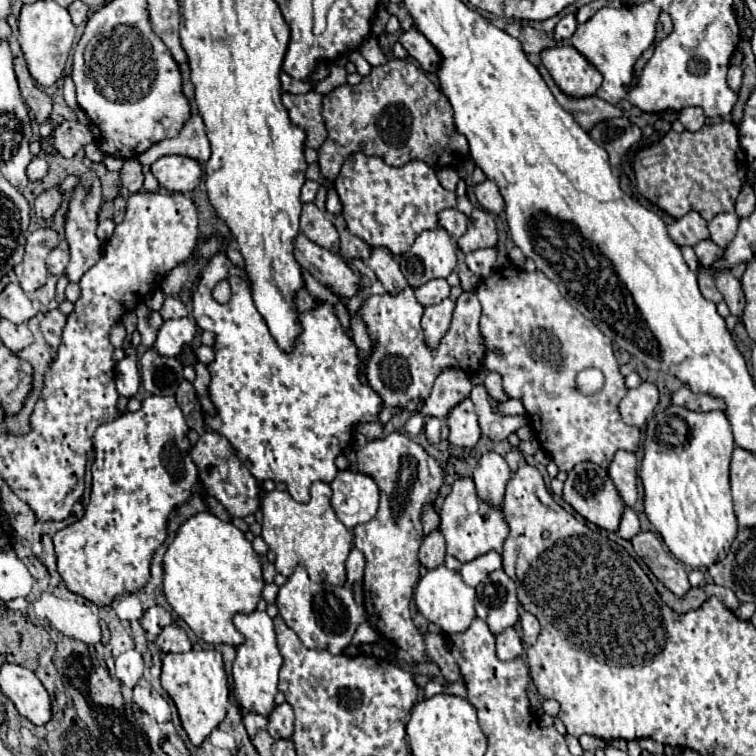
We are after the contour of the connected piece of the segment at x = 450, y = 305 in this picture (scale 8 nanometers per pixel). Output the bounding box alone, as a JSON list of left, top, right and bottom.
[421,298,455,348]

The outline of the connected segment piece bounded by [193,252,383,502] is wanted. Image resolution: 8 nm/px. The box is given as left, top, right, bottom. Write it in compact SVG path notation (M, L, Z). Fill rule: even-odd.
M215 254L205 266L199 286L193 292L193 318L201 330L209 330L215 334L215 360L207 364L211 382L209 382L209 398L215 406L215 414L203 414L205 424L225 436L243 466L259 480L285 482L287 492L297 502L309 502L309 488L315 480L331 482L339 472L335 466L335 458L349 450L353 444L353 428L361 422L377 422L379 412L383 410L381 396L369 386L369 382L361 382L361 370L367 360L361 362L355 342L343 330L333 304L317 302L315 308L307 312L299 312L301 334L295 338L293 350L285 352L279 348L275 338L271 336L263 316L257 312L251 288L243 282L241 276L231 276L233 296L227 304L219 304L213 298L213 288L219 280L227 278L227 270L231 268L231 260L227 254Z

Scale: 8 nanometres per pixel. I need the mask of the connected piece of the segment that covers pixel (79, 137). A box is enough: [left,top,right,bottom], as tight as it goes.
[53,120,93,158]

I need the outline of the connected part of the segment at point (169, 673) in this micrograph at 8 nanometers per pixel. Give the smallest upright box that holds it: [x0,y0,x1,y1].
[161,650,229,746]

